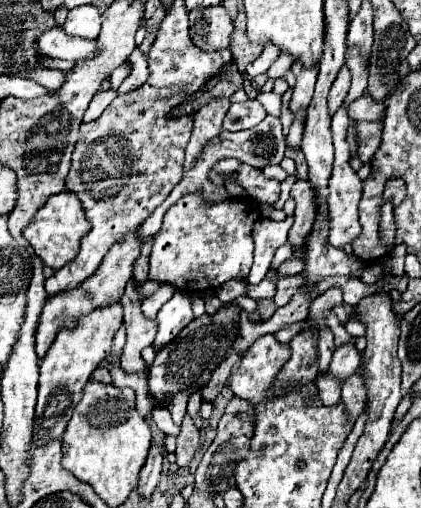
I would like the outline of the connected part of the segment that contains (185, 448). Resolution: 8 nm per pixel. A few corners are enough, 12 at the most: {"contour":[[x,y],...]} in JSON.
{"contour":[[186,414],[178,434],[176,464],[188,466],[200,430]]}

